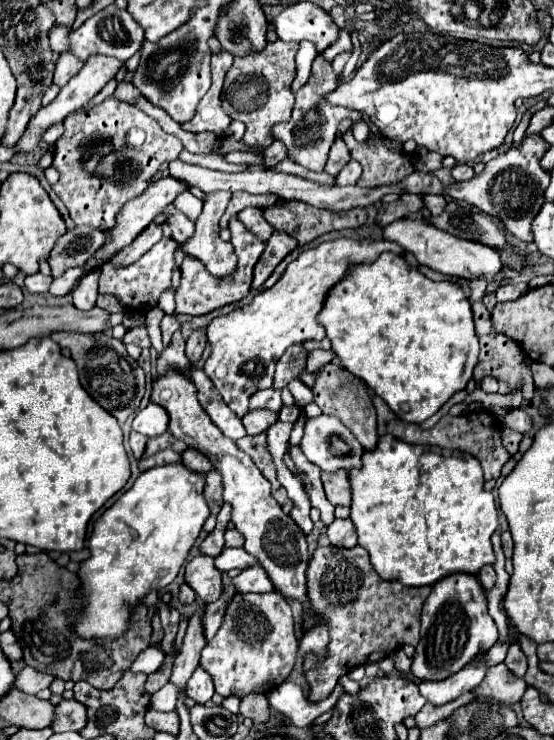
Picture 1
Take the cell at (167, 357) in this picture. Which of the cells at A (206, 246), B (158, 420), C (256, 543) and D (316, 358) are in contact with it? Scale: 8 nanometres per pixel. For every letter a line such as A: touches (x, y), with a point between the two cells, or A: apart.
A: apart
B: apart
C: touches (164, 371)
D: apart

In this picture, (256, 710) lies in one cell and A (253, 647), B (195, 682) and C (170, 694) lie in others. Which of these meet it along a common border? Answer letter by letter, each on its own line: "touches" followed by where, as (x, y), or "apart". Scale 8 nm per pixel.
A: touches (254, 692)
B: apart
C: apart

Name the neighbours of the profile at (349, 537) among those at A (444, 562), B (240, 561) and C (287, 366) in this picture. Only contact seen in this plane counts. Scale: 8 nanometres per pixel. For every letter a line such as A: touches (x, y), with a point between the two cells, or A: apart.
A: touches (355, 530)
B: apart
C: apart

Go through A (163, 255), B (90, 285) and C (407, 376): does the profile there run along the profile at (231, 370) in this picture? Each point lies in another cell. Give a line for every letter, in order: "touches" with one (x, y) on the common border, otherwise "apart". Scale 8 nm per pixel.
A: apart
B: apart
C: touches (344, 278)

